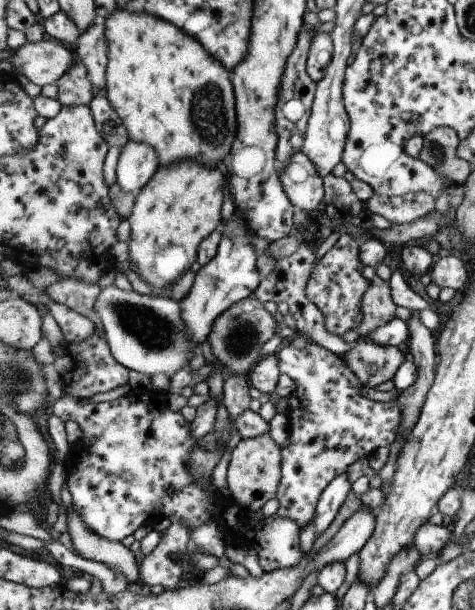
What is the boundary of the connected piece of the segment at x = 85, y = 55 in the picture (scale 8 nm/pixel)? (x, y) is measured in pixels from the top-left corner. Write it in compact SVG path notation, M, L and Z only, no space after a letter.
M100 17L92 28L82 33L75 49L83 64L88 68L90 82L96 91L107 88L108 38L106 20Z

